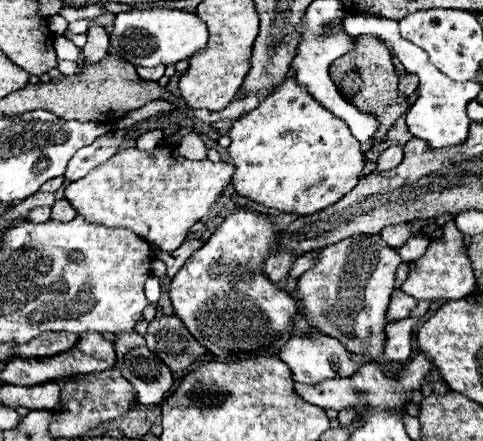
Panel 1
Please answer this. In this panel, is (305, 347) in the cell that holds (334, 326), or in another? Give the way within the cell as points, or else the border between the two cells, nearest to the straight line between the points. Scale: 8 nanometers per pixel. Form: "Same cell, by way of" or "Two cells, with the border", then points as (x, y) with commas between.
Two cells, with the border (317, 333), (322, 333), (326, 336), (337, 338), (342, 344), (344, 344), (344, 346), (346, 346), (346, 348), (351, 353)

